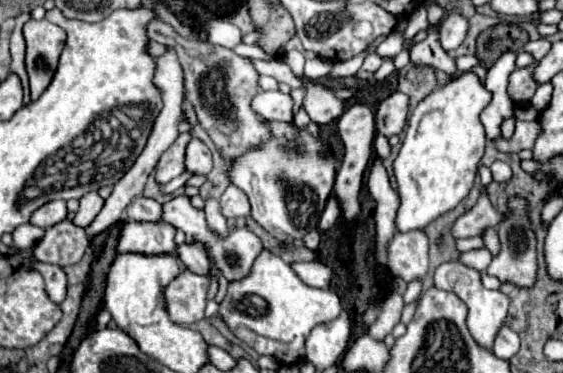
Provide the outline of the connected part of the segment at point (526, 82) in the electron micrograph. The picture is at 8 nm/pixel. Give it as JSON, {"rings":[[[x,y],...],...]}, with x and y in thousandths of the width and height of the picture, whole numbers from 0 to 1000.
{"rings":[[[943,169],[940,180],[925,180],[925,185],[915,185],[904,206],[904,260],[915,282],[922,276],[940,276],[943,260],[950,255],[954,244],[954,217],[947,217],[947,185],[954,180],[954,169]]]}

